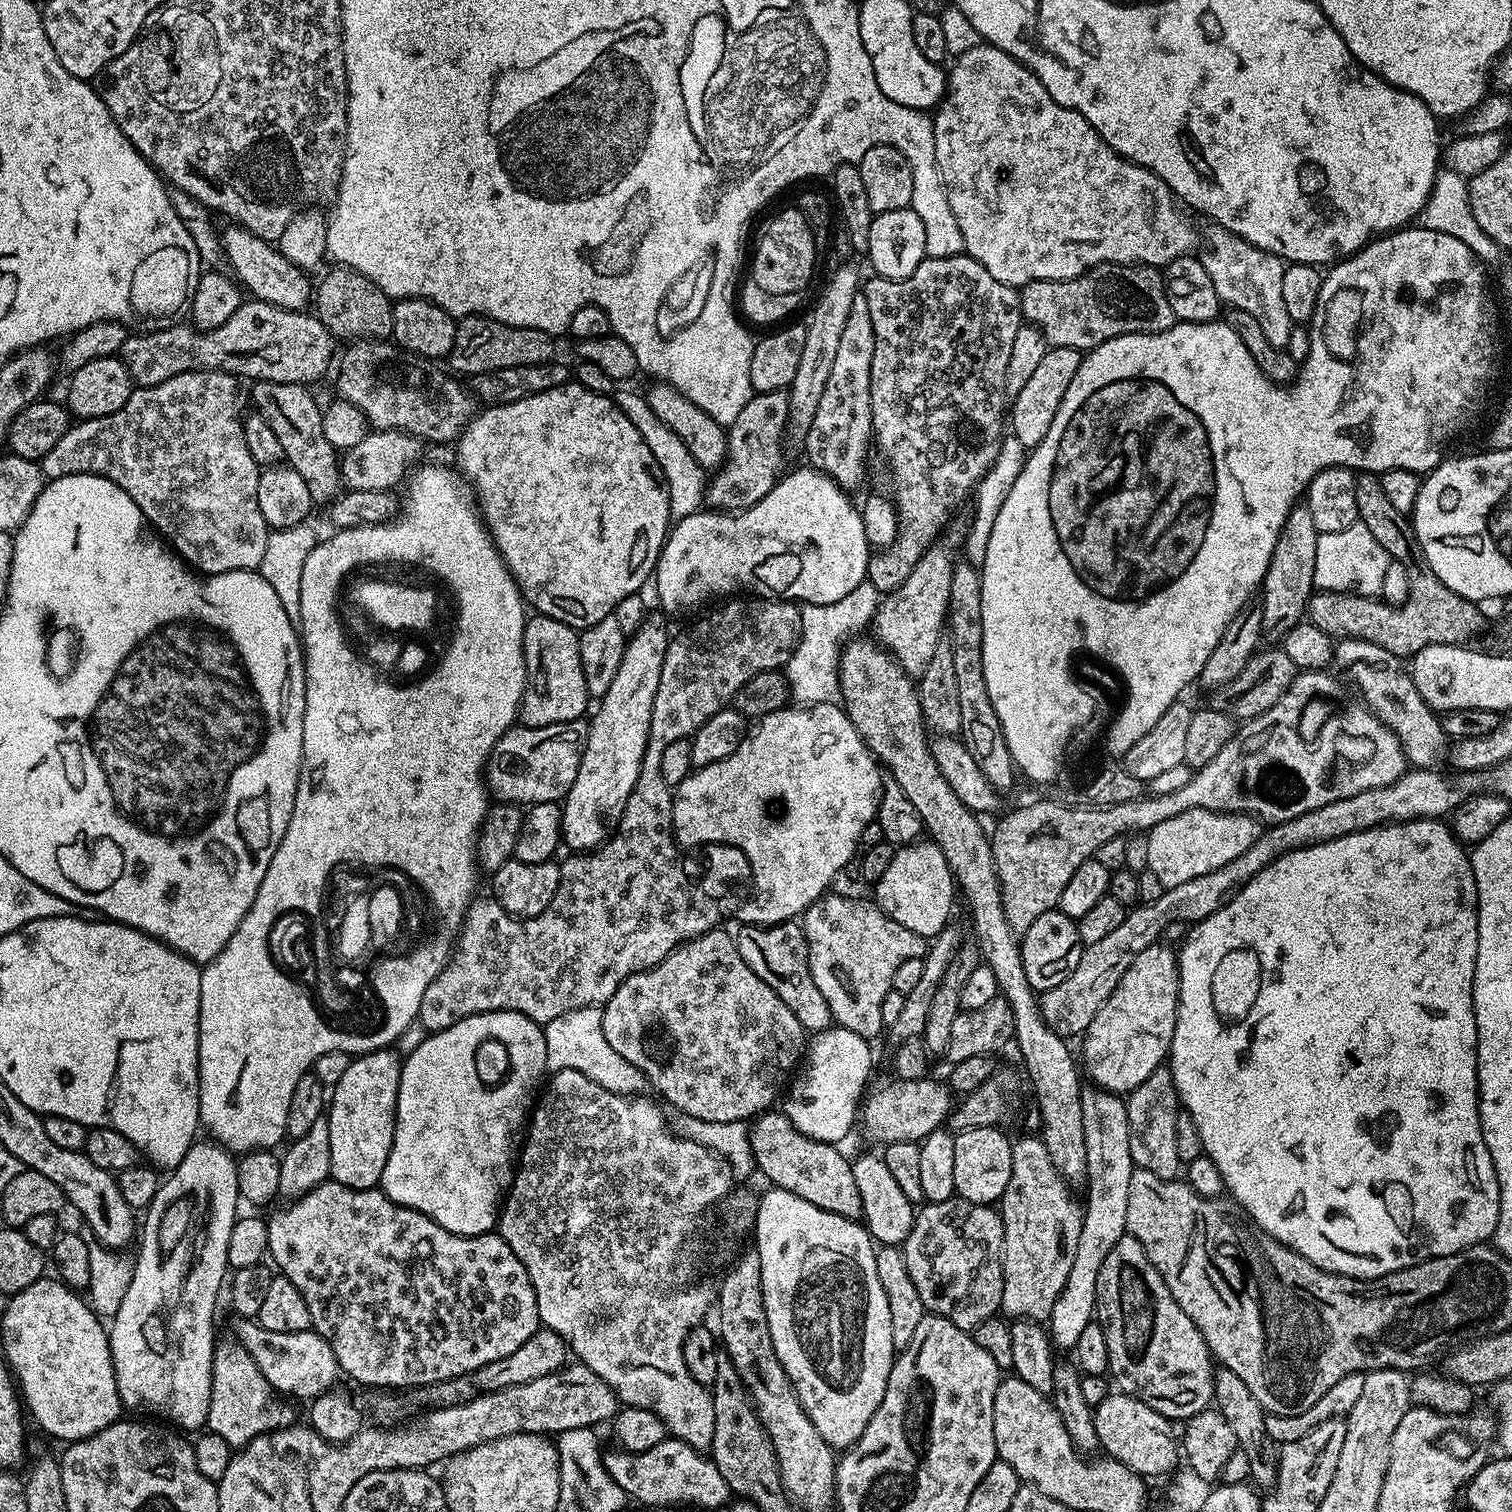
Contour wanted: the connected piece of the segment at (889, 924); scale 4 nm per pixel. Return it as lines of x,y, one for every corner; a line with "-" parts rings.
832,895
821,896
802,914
810,972
818,990
822,990
822,998
826,998
826,1006
830,1006
833,1021
872,1042
880,1031
885,1031
880,1003
892,991
898,966
909,958
923,960
930,944
914,930
894,922
871,899

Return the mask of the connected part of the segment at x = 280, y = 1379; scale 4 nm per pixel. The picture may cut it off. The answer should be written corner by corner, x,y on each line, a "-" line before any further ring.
236,1316
232,1328
235,1339
254,1358
258,1370
266,1378
266,1382
277,1393
288,1396
308,1396
315,1398
333,1387
338,1377
336,1359
330,1346
314,1330
282,1334
274,1330
266,1330
255,1319

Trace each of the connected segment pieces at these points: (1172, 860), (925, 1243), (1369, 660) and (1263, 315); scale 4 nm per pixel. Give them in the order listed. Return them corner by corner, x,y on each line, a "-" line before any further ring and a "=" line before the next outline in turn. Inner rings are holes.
1202,810
1183,811
1174,818
1160,822
1146,836
1147,869
1156,874
1165,888
1173,888
1204,874
1220,869
1238,858
1258,840
1263,823
1244,813
=
959,1198
925,1203
923,1207
924,1209
921,1207
917,1211
914,1226
902,1245
906,1270
910,1270
910,1278
918,1290
918,1298
922,1298
925,1309
931,1315
946,1318
962,1331
971,1333
972,1329
1001,1311
1004,1220
995,1207
=
1344,638
1333,647
1332,664
1340,667
1339,675
1345,681
1353,680
1360,687
1359,699
1395,732
1409,765
1435,769
1445,763
1450,737
1442,730
1440,716
1418,694
1418,686
1414,686
1411,671
1401,657
1382,650
1382,646
1374,646
1374,642
=
1215,222
1207,225
1202,240
1208,243
1208,253
1202,256
1206,266
1206,274
1210,274
1210,282
1214,282
1214,290
1218,298
1228,308
1246,310
1252,314
1262,326
1262,334
1270,341
1270,346
1285,349
1290,341
1293,327
1290,314
1286,314
1286,305
1282,299
1282,274
1286,264
1279,256
1270,254
1223,228

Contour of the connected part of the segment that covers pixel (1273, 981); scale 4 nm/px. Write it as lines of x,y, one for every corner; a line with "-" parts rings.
1440,818
1406,820
1380,824
1377,828
1367,828
1321,844
1311,844
1308,848
1295,848
1289,852
1283,852
1278,859
1267,864
1258,875
1250,878
1241,888
1236,889
1230,899
1220,905
1218,911
1191,925
1188,935
1179,945
1180,1009
1176,1012
1176,1029
1170,1049
1170,1067
1174,1074
1174,1086
1180,1095
1183,1111
1188,1112
1190,1118
1194,1118
1194,1126
1198,1126
1198,1134
1202,1137
1204,1155
1210,1158
1210,1162
1214,1162
1214,1166
1218,1166
1227,1195
1242,1205
1250,1219
1263,1232
1270,1234
1292,1251
1302,1254
1302,1258
1314,1262
1314,1266
1322,1270
1336,1272
1340,1276
1349,1276
1355,1280
1377,1280
1379,1276
1409,1268
1424,1260
1449,1256
1467,1248
1483,1245
1495,1237
1500,1217
1500,1183
1496,1177
1492,1155
1480,1129
1480,1087
1476,1065
1478,1026
1472,997
1474,966
1478,950
1476,905
1476,883
1472,873
1472,861
1466,855
1465,845
1456,839
1451,827

